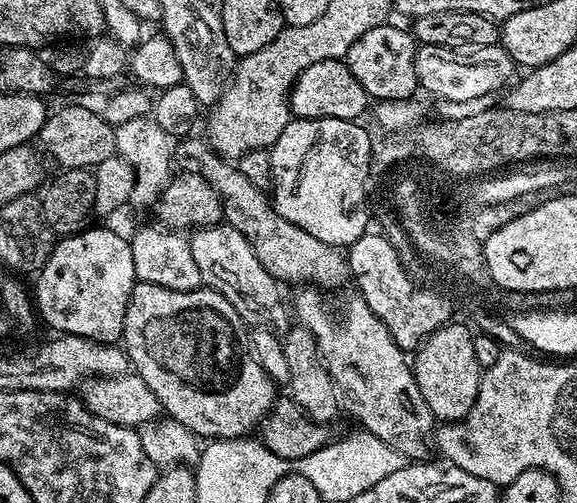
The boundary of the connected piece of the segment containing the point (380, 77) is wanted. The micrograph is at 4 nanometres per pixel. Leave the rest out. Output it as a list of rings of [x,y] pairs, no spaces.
[[[388,21],[369,29],[369,33],[361,33],[353,45],[349,45],[349,53],[345,57],[347,67],[361,81],[361,89],[375,101],[407,101],[414,91],[420,90],[417,69],[415,68],[415,53],[417,40],[410,30],[394,27],[394,22]]]

